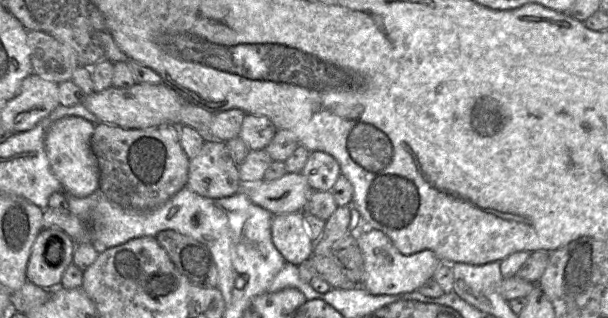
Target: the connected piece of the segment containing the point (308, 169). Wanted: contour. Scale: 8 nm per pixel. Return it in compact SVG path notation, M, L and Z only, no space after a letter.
M323 151L311 152L301 173L317 191L331 191L341 175L338 162Z

